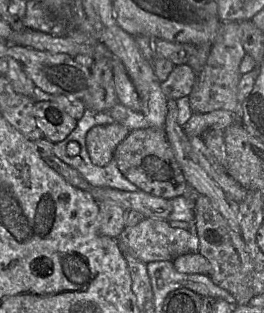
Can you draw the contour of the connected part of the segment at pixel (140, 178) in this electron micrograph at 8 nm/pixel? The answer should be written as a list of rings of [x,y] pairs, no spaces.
[[[154,127],[131,130],[118,144],[113,159],[120,172],[140,190],[153,196],[172,199],[187,192],[187,183],[164,129]]]

